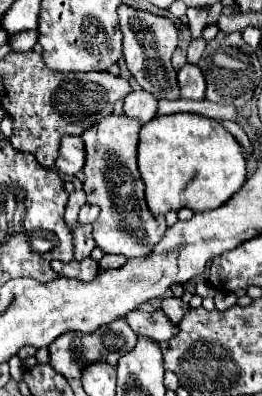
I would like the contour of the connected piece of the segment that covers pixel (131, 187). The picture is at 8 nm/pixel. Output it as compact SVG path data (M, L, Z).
M111 113L81 135L85 143L83 191L87 203L101 207L101 213L93 223L95 243L103 253L125 255L127 259L147 257L167 229L165 217L153 217L145 203L145 183L137 169L139 129L139 121Z

